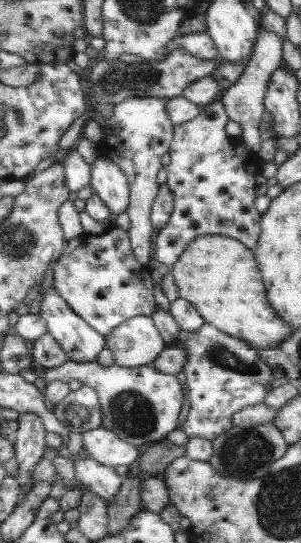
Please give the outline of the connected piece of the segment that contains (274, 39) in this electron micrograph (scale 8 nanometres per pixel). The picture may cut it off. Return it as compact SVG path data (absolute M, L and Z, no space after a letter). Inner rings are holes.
M260 29L257 42L253 48L253 55L243 72L243 76L236 81L234 86L222 93L222 103L228 109L229 118L241 125L242 134L240 138L244 139L244 144L247 144L248 148L251 148L252 152L257 152L257 154L264 139L261 131L263 116L267 112L264 98L272 75L282 64L282 54L284 54L282 38L276 32Z

